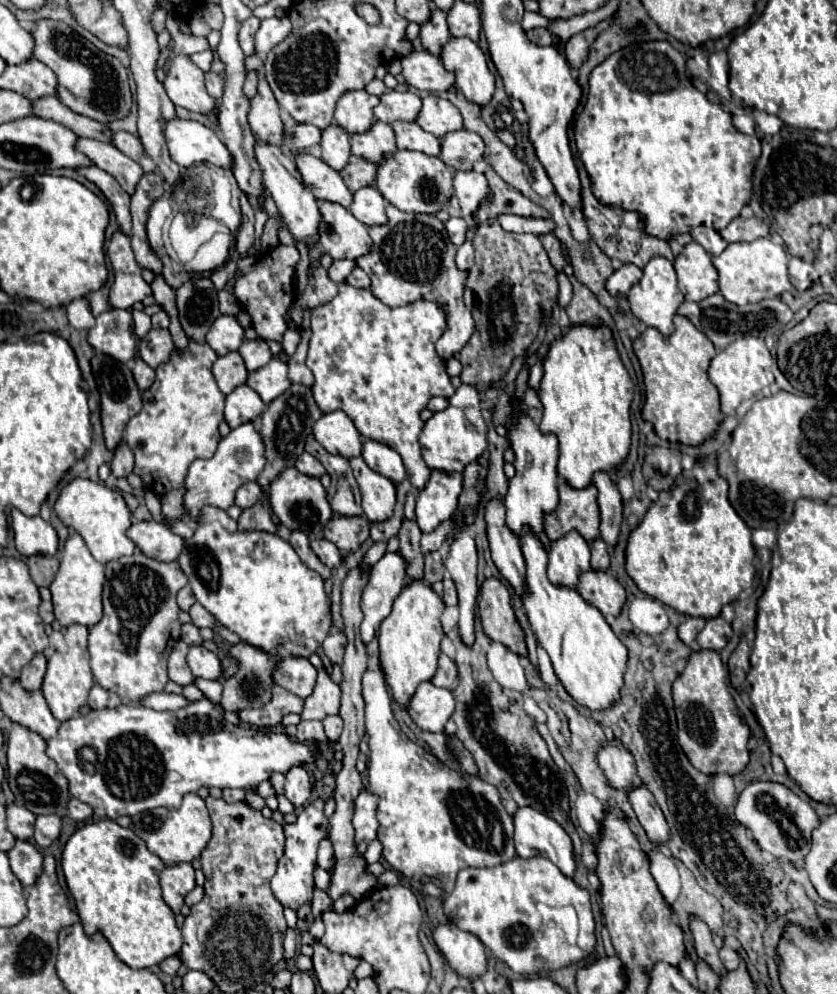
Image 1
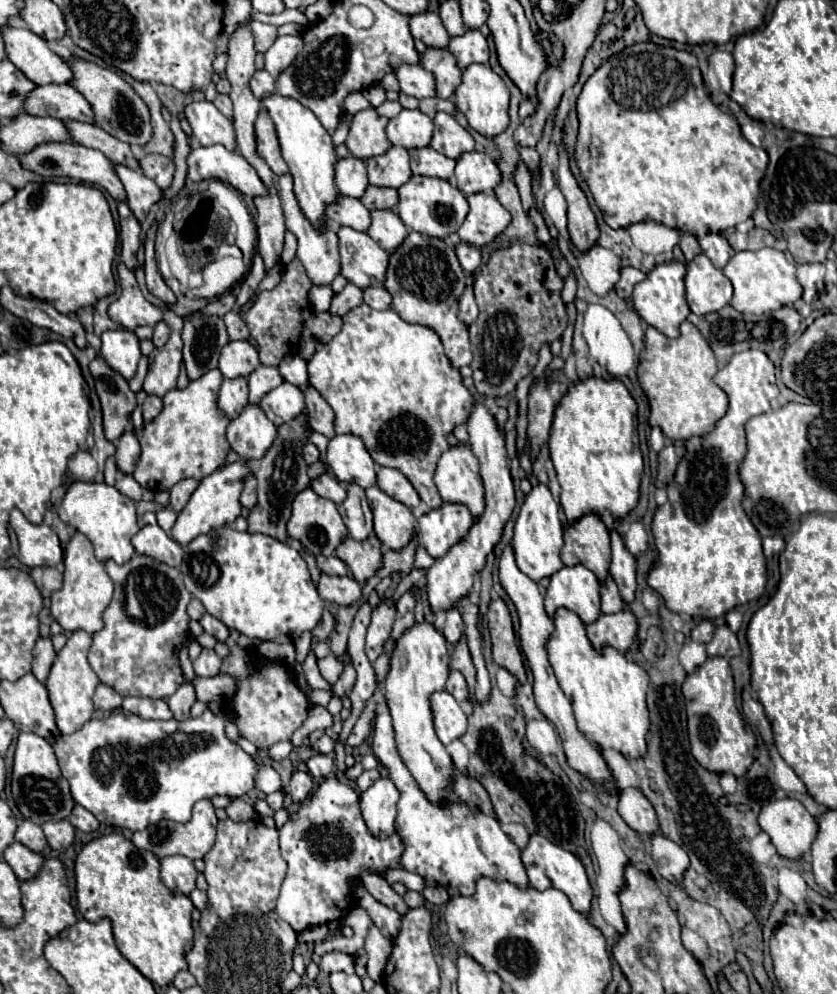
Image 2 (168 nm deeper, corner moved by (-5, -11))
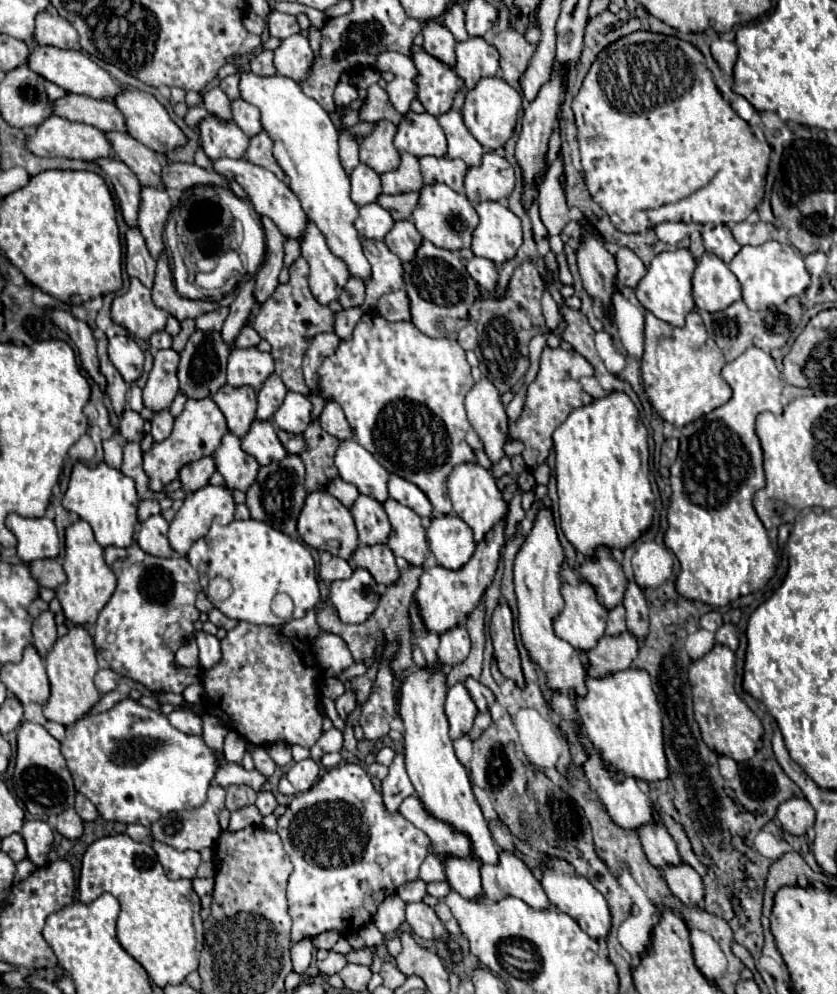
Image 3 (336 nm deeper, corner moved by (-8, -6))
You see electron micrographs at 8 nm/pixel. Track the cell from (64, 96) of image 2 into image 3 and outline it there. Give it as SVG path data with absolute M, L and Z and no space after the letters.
M67 94L63 100L57 100L53 114L67 118L71 122L95 126L101 132L127 132L125 116L113 102L91 100L89 96Z

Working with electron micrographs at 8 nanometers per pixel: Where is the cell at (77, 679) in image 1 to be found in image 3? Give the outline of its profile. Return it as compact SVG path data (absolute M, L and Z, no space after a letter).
M71 626L63 638L57 638L53 648L45 656L45 666L49 674L49 684L51 684L49 700L43 704L43 716L47 720L69 726L75 720L83 718L99 702L101 694L93 684L93 678L99 670L97 654L95 654L93 638L83 626Z

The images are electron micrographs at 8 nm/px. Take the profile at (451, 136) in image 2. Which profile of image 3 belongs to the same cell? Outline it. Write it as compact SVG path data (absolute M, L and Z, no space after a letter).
M449 110L447 114L439 116L437 120L439 120L439 126L443 128L443 132L447 136L447 144L449 144L447 156L459 158L467 166L479 166L481 156L483 156L483 146L471 136L467 126L463 124L461 112Z

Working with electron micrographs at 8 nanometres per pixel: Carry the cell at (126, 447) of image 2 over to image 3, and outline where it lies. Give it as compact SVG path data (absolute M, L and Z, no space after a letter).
M125 410L119 418L119 434L127 442L141 442L143 440L143 424L145 420L135 410Z

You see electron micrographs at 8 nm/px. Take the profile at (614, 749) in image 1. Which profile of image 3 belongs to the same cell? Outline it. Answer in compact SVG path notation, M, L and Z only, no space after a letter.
M659 818L653 824L639 828L639 838L649 862L655 868L663 870L665 866L679 866L681 858L679 858L677 846Z

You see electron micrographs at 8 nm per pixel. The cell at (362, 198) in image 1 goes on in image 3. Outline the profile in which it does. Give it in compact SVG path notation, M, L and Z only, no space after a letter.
M413 220L395 222L395 228L385 236L387 248L397 254L403 262L411 262L415 258L417 248L421 246L423 236L417 232Z

